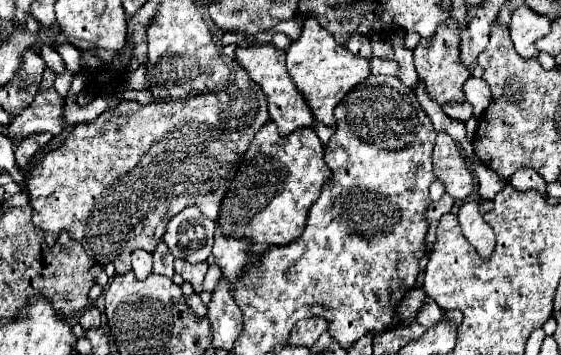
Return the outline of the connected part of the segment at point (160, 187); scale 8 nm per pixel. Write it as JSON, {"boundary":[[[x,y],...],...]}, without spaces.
{"boundary":[[[243,68],[235,72],[233,82],[213,94],[199,94],[185,102],[139,104],[121,100],[113,110],[103,112],[93,122],[77,124],[69,138],[57,150],[37,160],[33,170],[25,172],[21,188],[27,192],[33,208],[33,224],[45,232],[45,242],[53,246],[65,230],[83,244],[85,252],[99,264],[115,264],[117,274],[131,270],[131,254],[137,248],[153,252],[167,230],[167,222],[185,206],[195,204],[209,220],[217,220],[221,200],[237,166],[253,140],[255,132],[269,122],[267,96],[251,82]]]}

